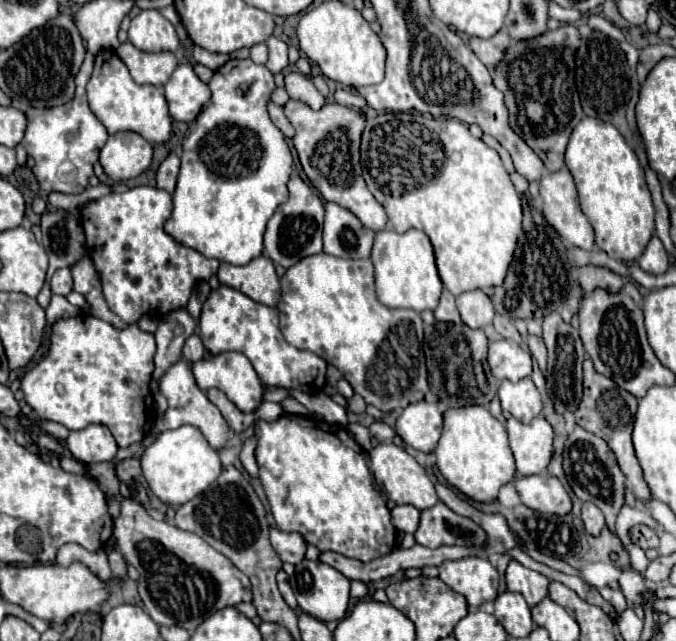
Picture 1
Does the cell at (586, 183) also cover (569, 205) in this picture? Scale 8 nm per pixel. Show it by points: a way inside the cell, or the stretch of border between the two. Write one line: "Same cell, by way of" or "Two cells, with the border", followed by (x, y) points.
Two cells, with the border (565, 165), (567, 165), (567, 168), (573, 175), (581, 210), (593, 227), (596, 248)

